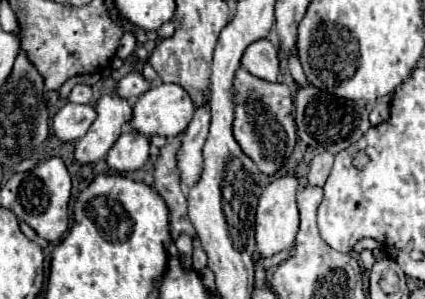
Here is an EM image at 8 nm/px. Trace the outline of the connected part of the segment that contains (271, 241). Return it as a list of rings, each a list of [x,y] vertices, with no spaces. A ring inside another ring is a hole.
[[[290,172],[280,178],[274,178],[262,192],[256,208],[256,246],[262,256],[274,256],[280,250],[294,246],[296,232],[298,232],[296,190],[298,190],[298,176]]]

